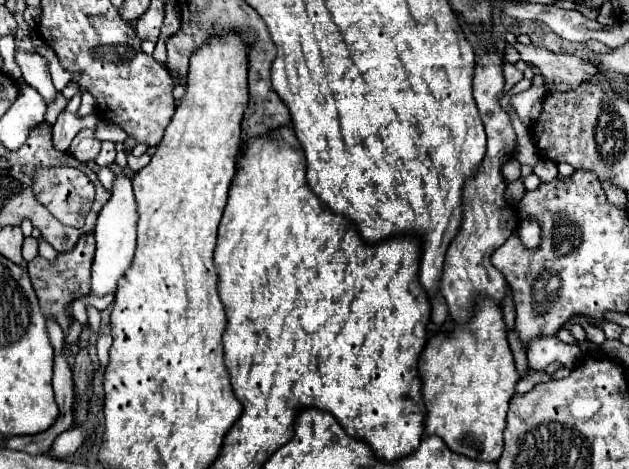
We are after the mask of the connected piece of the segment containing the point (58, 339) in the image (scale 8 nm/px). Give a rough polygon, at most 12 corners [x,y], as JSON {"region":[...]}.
{"region":[[52,318],[46,320],[54,355],[62,353],[65,346],[62,328]]}

